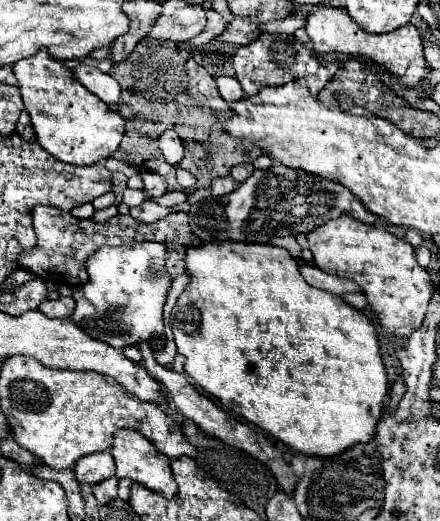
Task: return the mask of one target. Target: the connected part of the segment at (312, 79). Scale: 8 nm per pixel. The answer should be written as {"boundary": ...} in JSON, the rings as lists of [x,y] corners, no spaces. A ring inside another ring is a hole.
{"boundary":[[[261,33],[251,45],[239,47],[231,63],[235,69],[235,79],[241,83],[247,95],[255,95],[263,87],[281,87],[287,81],[295,81],[295,79],[305,81],[309,93],[317,95],[325,87],[325,83],[333,79],[335,71],[339,69],[337,63],[331,63],[325,57],[313,55],[293,35],[285,35],[285,33]]]}

